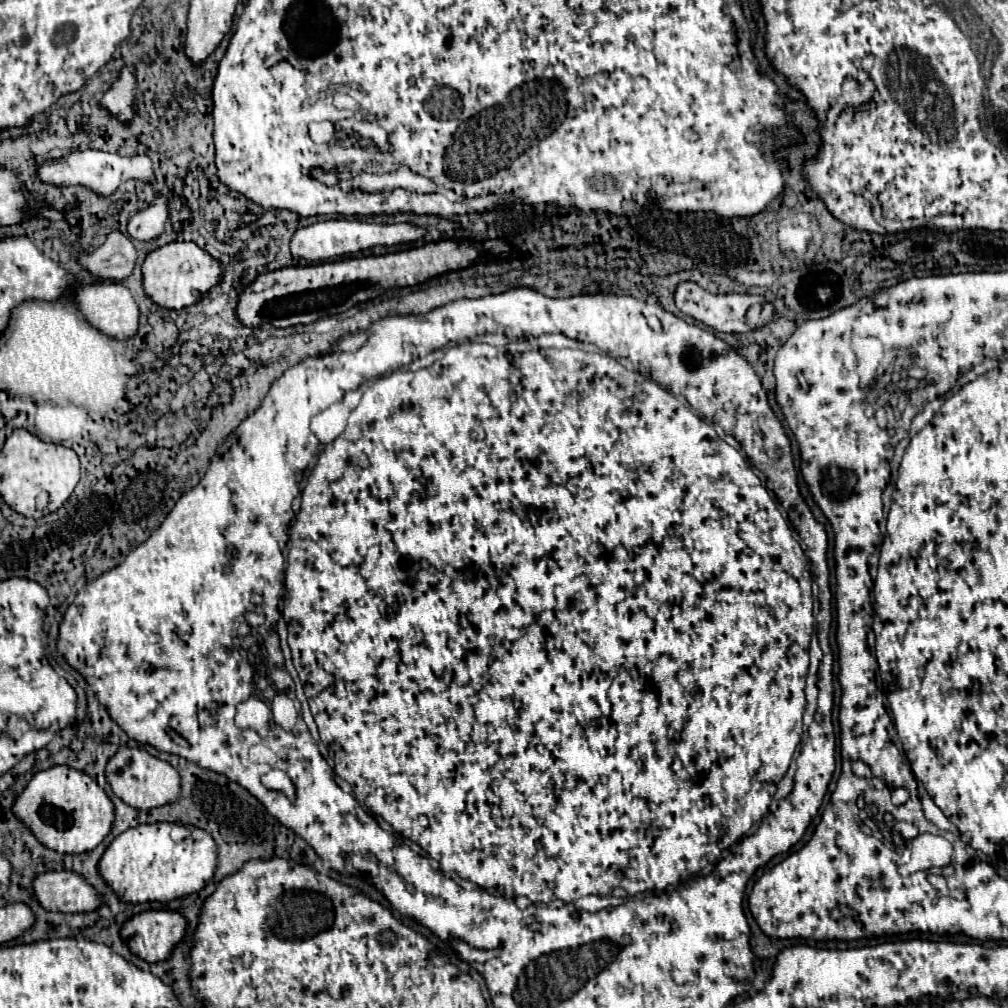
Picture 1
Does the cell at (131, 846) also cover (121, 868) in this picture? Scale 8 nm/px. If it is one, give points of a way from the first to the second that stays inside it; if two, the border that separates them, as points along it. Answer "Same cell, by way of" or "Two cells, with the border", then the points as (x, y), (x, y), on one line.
Same cell, by way of (121, 856)

